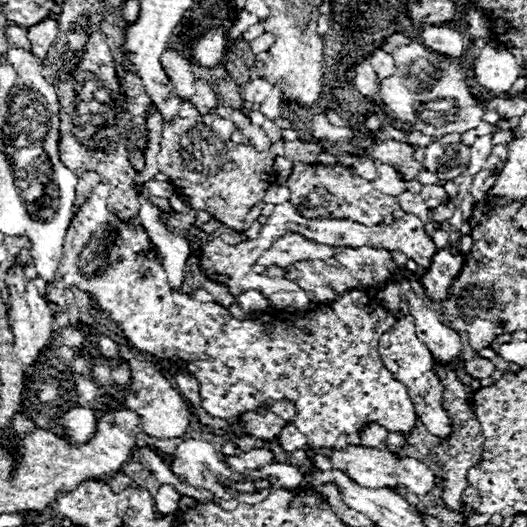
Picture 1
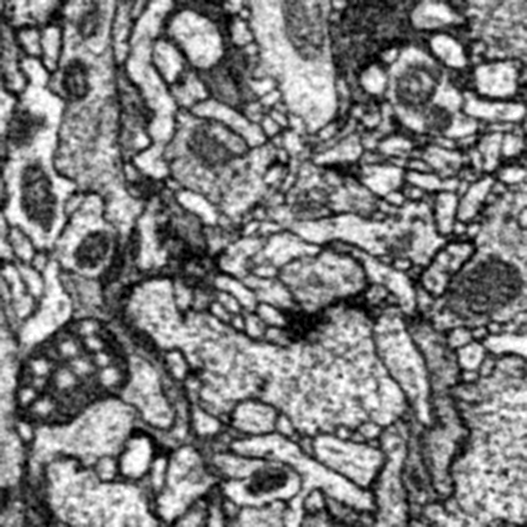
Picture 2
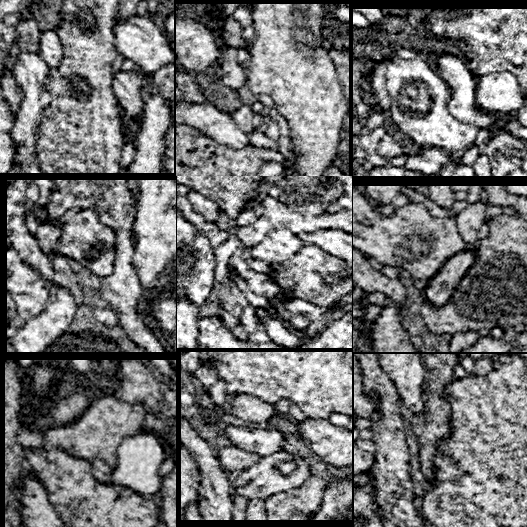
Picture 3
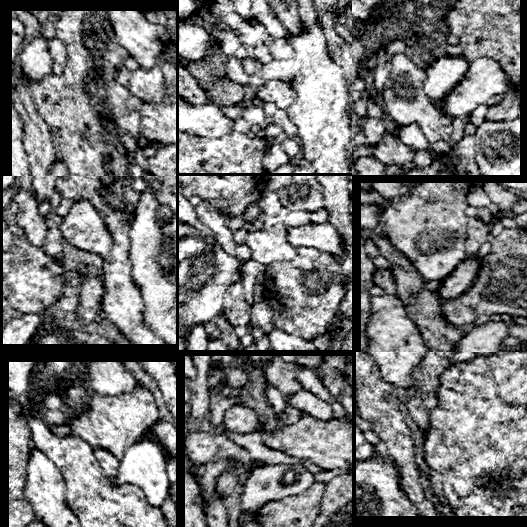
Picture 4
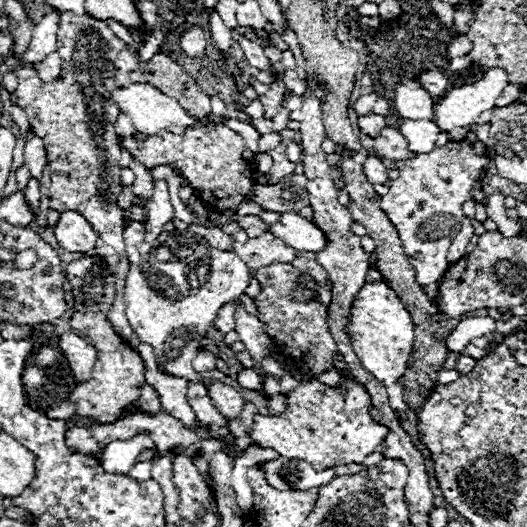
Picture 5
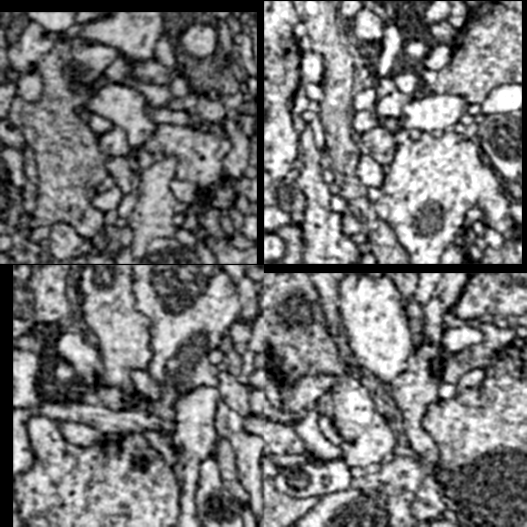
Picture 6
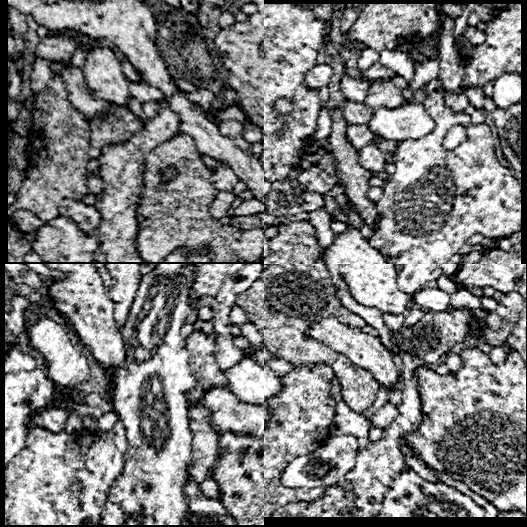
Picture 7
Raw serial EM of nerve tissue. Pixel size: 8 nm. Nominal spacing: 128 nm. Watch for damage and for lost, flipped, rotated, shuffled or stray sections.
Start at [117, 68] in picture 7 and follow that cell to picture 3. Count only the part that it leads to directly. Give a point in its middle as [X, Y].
[206, 119]

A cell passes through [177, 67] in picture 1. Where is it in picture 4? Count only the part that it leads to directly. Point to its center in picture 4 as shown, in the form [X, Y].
[134, 32]

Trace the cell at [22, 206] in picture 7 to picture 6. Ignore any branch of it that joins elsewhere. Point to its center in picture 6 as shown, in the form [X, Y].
[63, 145]

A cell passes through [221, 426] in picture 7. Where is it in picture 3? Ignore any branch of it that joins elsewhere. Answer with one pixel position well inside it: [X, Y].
[336, 446]

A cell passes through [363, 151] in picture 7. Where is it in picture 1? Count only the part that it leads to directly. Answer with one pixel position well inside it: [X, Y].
[364, 167]

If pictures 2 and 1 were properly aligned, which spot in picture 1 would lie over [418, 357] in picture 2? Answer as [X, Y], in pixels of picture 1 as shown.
[426, 360]

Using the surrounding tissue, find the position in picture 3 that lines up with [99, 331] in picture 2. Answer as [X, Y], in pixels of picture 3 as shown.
[106, 335]

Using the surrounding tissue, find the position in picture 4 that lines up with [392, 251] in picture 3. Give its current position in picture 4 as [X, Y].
[397, 248]

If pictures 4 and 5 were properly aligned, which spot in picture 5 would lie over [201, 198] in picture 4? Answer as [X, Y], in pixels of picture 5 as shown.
[193, 198]

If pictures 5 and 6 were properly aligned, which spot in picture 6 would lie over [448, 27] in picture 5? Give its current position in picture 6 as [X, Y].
[436, 30]

